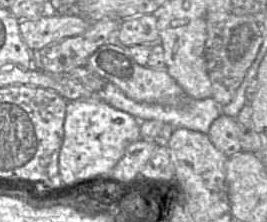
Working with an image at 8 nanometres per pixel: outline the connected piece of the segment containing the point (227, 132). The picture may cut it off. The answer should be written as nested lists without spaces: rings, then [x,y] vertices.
[[[221,114],[210,126],[207,133],[214,146],[227,157],[241,152],[239,128],[235,118]]]

